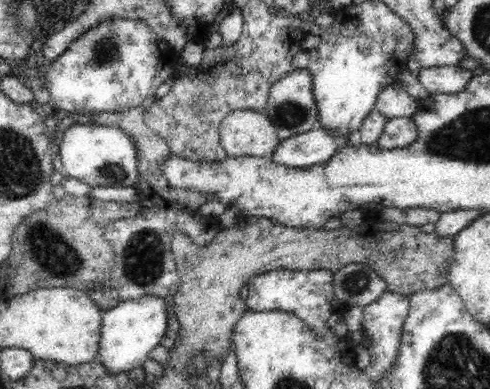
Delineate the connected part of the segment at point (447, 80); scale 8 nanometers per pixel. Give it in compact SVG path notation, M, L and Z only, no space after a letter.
M460 66L422 68L416 76L429 93L459 93L467 87L474 77L469 69Z

